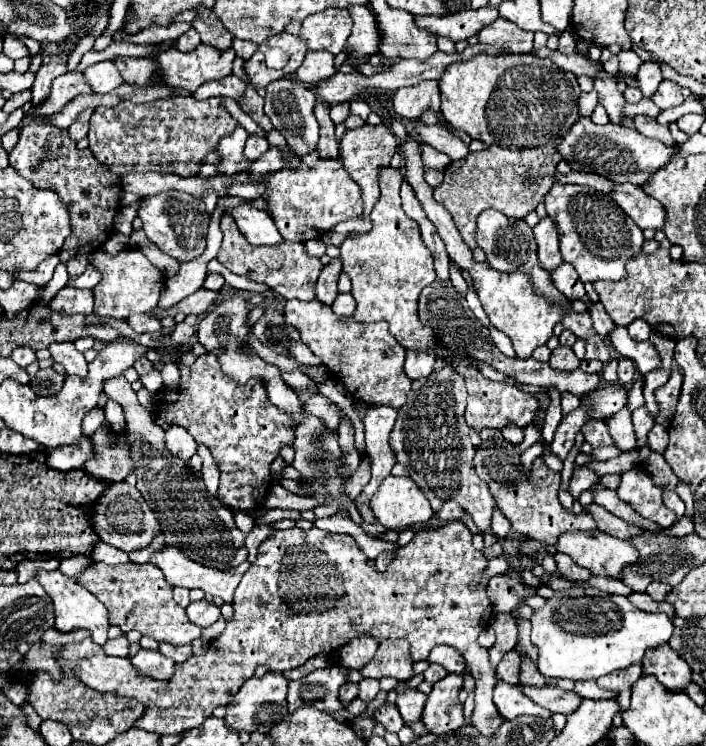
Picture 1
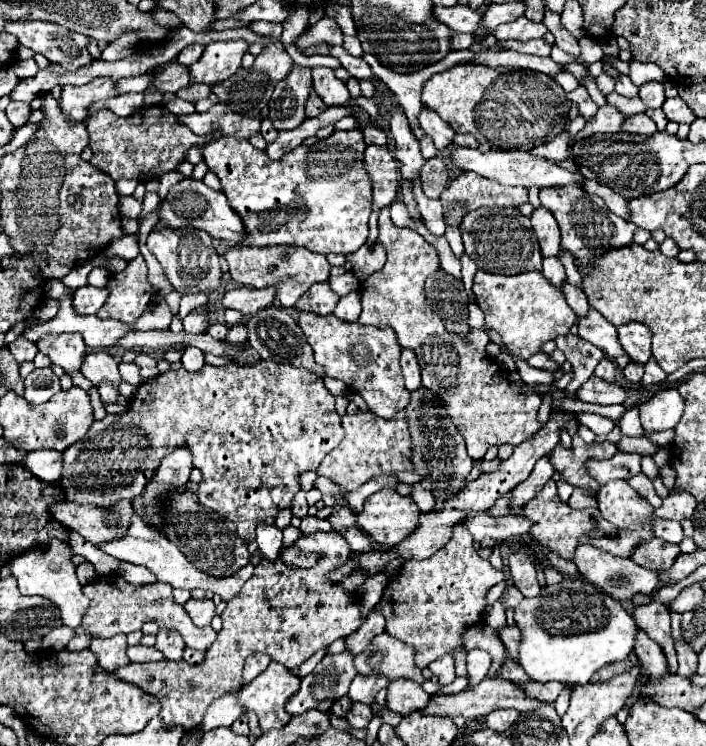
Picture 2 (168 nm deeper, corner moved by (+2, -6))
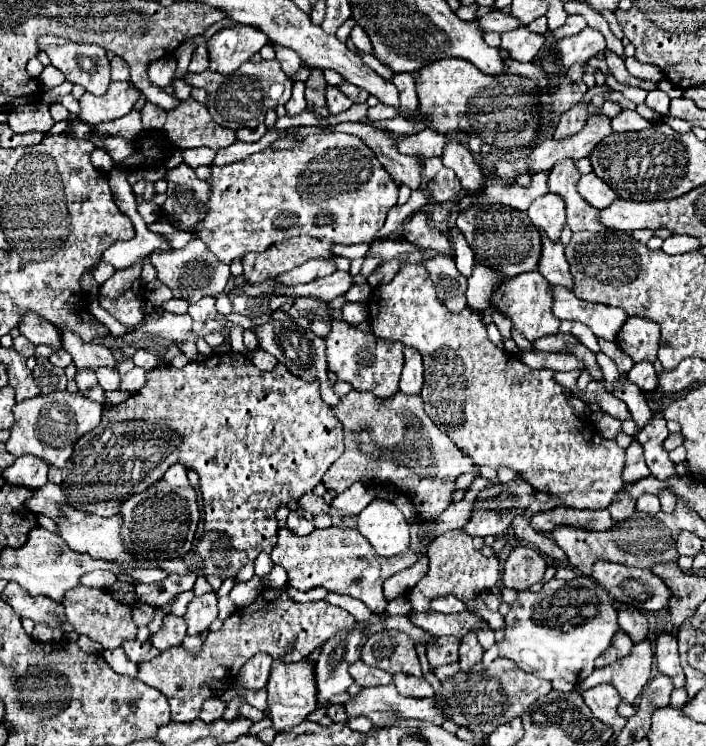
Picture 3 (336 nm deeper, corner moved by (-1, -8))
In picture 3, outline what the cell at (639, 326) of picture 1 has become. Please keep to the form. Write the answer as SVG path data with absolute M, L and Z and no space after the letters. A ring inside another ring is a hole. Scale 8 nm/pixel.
M627 319L617 335L619 347L635 361L657 361L659 327L649 319Z

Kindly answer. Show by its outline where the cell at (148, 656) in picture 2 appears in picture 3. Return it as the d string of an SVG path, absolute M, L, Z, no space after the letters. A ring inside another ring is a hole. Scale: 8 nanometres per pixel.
M127 641L123 643L123 649L127 653L127 657L133 661L133 663L143 663L143 661L149 661L153 657L157 657L161 651L157 647L153 647L149 641L145 643L139 643L139 641Z

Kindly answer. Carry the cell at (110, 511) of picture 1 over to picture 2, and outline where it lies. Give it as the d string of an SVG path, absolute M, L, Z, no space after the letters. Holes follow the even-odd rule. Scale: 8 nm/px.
M60 501L50 505L50 515L66 529L78 531L86 541L98 545L112 539L114 535L122 535L126 531L126 525L130 525L134 509L132 503L126 501L114 509Z

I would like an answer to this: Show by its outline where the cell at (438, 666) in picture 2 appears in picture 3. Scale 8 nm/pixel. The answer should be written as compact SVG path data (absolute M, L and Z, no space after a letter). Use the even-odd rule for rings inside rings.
M437 637L435 643L427 647L427 659L429 659L431 669L437 669L441 665L457 663L457 659L459 659L457 649L459 649L459 639L455 639L455 637Z

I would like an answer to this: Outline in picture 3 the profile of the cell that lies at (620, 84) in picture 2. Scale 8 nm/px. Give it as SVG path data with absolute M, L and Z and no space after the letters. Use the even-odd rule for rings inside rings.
M605 51L605 61L607 61L607 67L609 67L611 75L613 75L621 85L627 85L627 87L637 85L637 81L639 81L639 79L637 79L637 77L633 77L633 75L625 69L625 65L623 65L621 57L617 57L615 53Z

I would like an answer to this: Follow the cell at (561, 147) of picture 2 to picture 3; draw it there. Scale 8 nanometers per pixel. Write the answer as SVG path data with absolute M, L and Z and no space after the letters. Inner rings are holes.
M579 101L579 105L575 105L573 109L569 109L561 115L561 121L559 121L553 137L555 139L567 139L567 137L579 133L585 127L587 119L589 119L587 117L587 105L583 105L583 101Z

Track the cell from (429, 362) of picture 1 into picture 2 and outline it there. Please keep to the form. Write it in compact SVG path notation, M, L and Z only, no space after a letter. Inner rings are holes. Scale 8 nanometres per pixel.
M402 349L402 375L406 379L406 389L416 391L420 387L420 367L412 349Z

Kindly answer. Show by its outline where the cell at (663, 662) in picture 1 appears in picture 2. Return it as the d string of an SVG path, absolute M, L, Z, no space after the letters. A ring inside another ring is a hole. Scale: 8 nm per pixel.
M638 629L638 635L634 639L634 651L638 655L638 661L642 661L644 671L648 671L650 677L662 677L668 673L666 657L660 645L654 643L642 629Z

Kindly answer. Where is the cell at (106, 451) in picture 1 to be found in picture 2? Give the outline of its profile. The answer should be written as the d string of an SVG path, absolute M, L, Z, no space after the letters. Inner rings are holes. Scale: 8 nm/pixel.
M258 361L256 365L252 367L240 367L236 363L230 363L226 367L214 367L214 365L204 365L198 373L190 373L186 369L180 369L180 371L166 371L166 373L160 373L158 377L154 379L148 379L144 381L134 397L130 399L130 407L124 415L106 415L102 421L94 421L92 427L88 429L88 435L82 439L82 441L76 441L72 447L68 447L64 451L64 467L62 467L62 475L58 479L58 487L64 491L66 495L66 501L72 501L72 503L86 503L86 505L96 505L96 507L114 507L116 503L120 501L132 501L134 497L138 497L146 483L154 477L160 461L172 453L174 449L178 447L186 447L190 449L192 453L192 463L196 469L202 471L202 481L198 483L198 503L216 511L220 517L224 519L230 519L234 525L236 525L236 531L238 531L238 537L244 539L246 543L254 541L254 531L256 531L256 525L258 523L266 523L266 525L274 525L276 521L276 515L278 511L282 509L290 509L292 507L292 499L294 495L300 491L300 475L306 473L306 471L316 471L318 465L322 463L322 459L334 449L340 445L344 433L342 433L342 423L340 423L340 415L336 413L334 409L334 395L324 387L322 379L312 373L312 371L306 371L302 367L292 367L292 365L286 365L286 363L274 363L274 361Z

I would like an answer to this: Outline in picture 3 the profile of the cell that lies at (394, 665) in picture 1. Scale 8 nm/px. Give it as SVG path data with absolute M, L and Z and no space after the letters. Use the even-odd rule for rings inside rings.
M385 629L369 637L361 649L361 661L369 667L377 667L393 675L409 673L415 677L423 677L413 641L399 631Z

